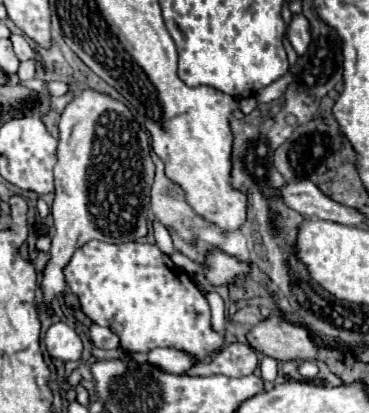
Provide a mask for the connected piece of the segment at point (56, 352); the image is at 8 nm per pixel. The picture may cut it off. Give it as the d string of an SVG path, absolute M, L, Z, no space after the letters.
M54 322L46 332L46 350L58 360L78 360L82 354L82 340L76 330L64 322Z

